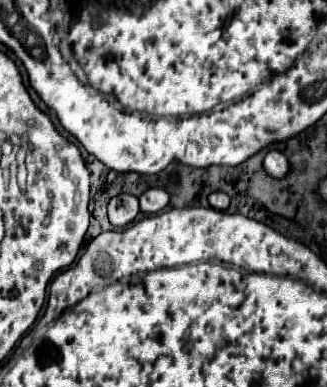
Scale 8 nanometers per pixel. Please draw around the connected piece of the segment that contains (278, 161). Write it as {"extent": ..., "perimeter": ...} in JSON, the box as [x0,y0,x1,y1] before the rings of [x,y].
{"extent":[264,150,290,180],"perimeter":[[[270,150],[270,152],[266,154],[266,158],[264,158],[264,168],[266,168],[266,172],[268,172],[272,178],[278,178],[278,180],[286,178],[286,174],[290,172],[290,164],[288,164],[286,156],[280,154],[278,150]]]}

